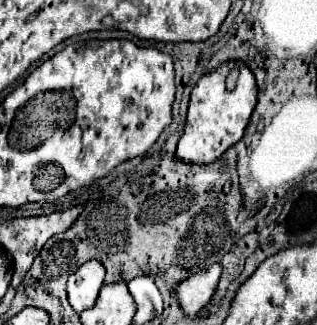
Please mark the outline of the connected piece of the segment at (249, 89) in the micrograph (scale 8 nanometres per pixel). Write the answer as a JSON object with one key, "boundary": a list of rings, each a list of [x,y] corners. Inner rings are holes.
{"boundary":[[[243,60],[223,62],[219,68],[201,76],[201,80],[191,92],[187,126],[177,144],[177,158],[195,164],[209,164],[217,160],[229,146],[237,144],[243,138],[255,106],[257,106],[257,82],[253,72],[247,70],[247,66],[243,64]],[[233,68],[239,68],[239,76],[235,88],[229,90],[227,76],[231,74]]]}

